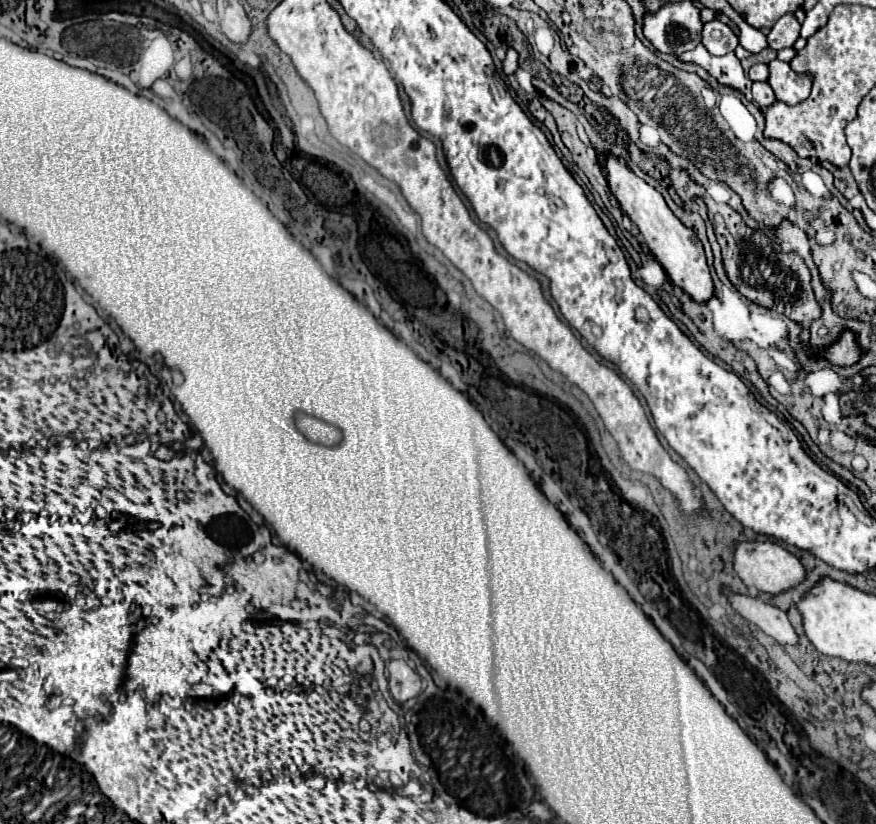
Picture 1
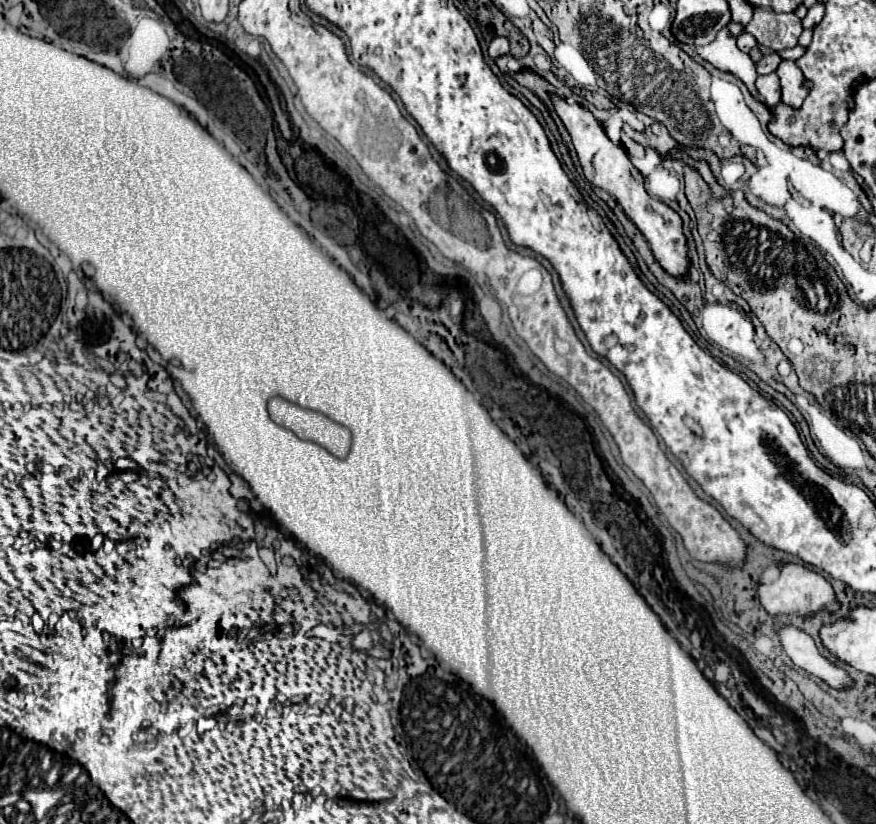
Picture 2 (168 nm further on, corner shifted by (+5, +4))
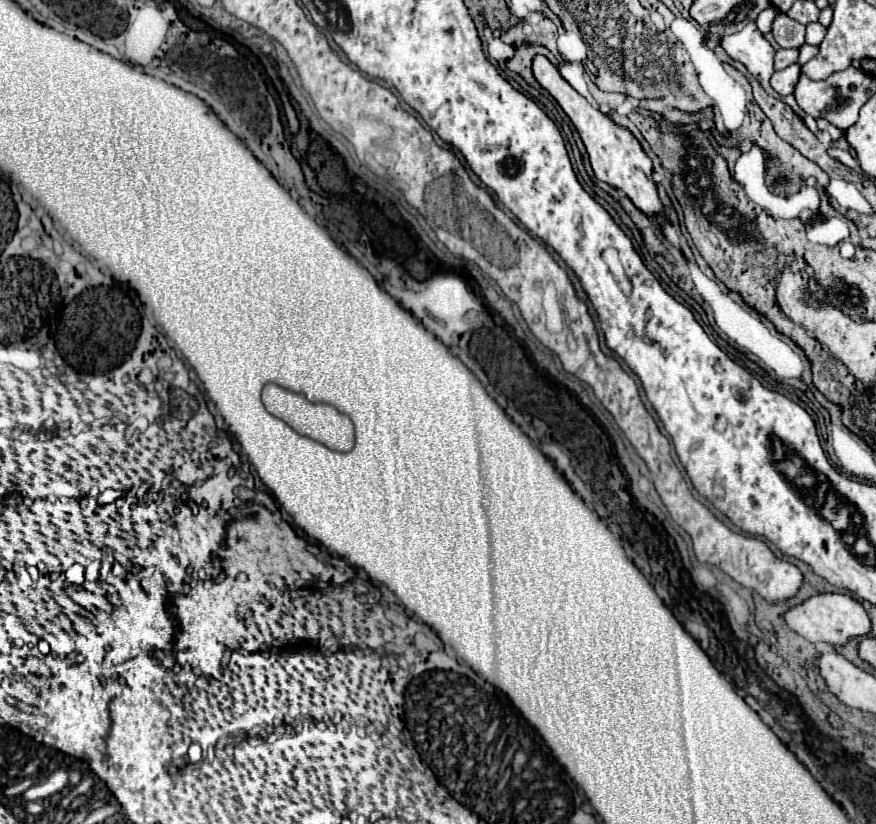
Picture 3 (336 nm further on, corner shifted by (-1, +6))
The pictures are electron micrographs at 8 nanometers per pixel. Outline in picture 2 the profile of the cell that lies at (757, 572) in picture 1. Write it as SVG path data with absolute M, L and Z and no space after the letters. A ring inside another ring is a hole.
M785 562L779 564L779 578L771 584L759 584L757 586L757 594L761 600L761 606L771 614L781 614L781 612L797 612L803 616L809 616L821 608L829 608L829 610L837 610L839 606L833 600L833 588L831 584L819 576L817 572L805 568L803 564L797 562Z

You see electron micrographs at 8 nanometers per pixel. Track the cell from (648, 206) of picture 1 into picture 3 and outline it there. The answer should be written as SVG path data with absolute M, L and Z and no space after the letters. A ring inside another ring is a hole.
M535 56L533 58L533 76L535 80L559 102L559 106L563 108L563 112L571 118L571 122L575 124L585 148L587 148L587 154L589 154L589 160L591 160L591 166L593 166L593 172L599 180L623 190L631 202L647 216L651 214L661 214L661 200L659 200L659 194L657 194L657 186L653 182L653 164L651 164L651 158L643 152L639 140L633 136L631 130L615 124L607 114L603 114L601 110L597 110L593 104L589 104L561 74L559 70L545 58L545 56Z

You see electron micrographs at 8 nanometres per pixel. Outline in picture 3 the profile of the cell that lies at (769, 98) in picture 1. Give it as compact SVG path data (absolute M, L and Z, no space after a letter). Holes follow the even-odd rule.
M801 64L787 66L785 70L779 70L779 72L773 74L773 78L771 78L771 86L779 92L779 96L793 94L795 84L797 84L797 80L799 80L799 74L801 74Z

